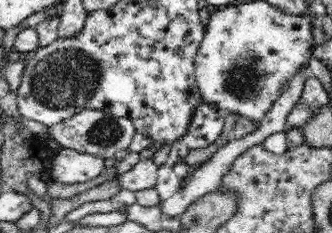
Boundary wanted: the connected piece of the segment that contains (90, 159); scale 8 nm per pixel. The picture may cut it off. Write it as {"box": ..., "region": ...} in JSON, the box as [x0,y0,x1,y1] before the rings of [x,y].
{"box":[48,148,105,183],"region":[[[60,148],[58,155],[53,157],[48,175],[51,181],[61,183],[85,183],[95,179],[105,169],[105,161],[98,156],[83,154],[71,148]]]}

